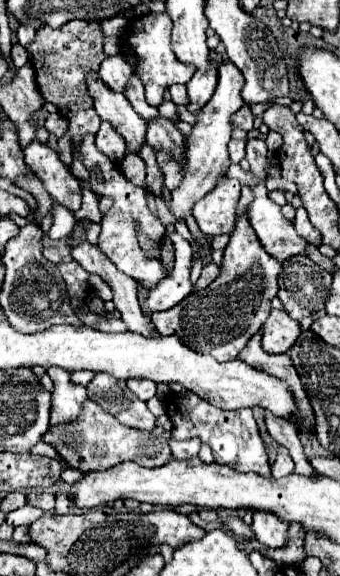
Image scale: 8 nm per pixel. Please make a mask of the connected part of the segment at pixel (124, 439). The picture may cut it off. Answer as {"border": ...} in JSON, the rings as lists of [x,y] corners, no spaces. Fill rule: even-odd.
{"border":[[[91,399],[83,403],[83,413],[77,419],[77,423],[65,425],[65,431],[67,431],[65,441],[69,447],[75,449],[75,453],[61,453],[61,457],[69,463],[69,467],[81,469],[85,473],[103,471],[123,461],[137,461],[139,465],[145,465],[145,467],[157,467],[171,459],[169,445],[167,445],[169,435],[155,437],[151,431],[139,431],[139,429],[125,427],[117,419],[113,419],[109,411],[105,411],[99,403],[93,403]]]}

